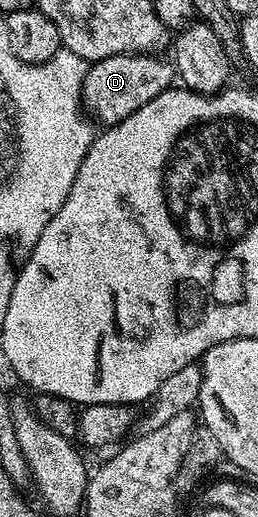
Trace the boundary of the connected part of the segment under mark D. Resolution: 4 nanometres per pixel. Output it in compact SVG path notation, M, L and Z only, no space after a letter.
M130 53L93 61L87 67L85 82L82 83L83 107L91 117L98 117L102 125L110 127L166 92L175 78L173 63L160 59L156 54Z

